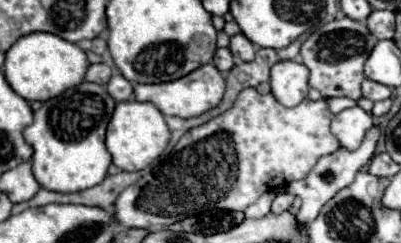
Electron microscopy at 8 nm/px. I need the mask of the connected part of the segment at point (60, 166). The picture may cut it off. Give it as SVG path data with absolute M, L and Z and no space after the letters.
M83 81L81 85L61 93L59 97L45 101L43 107L39 111L35 111L35 121L29 127L25 127L23 135L25 135L25 141L35 151L33 159L31 159L33 175L41 187L59 191L59 193L77 193L77 191L95 187L105 179L107 169L111 165L111 153L105 147L105 131L107 131L113 109L115 109L115 99L107 93L105 87Z

